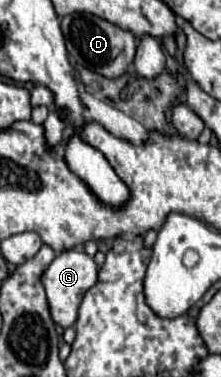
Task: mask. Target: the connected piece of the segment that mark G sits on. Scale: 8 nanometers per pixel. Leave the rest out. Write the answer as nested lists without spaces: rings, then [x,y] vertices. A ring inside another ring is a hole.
[[[68,249],[68,251],[62,251],[60,255],[54,257],[54,261],[42,273],[42,285],[46,289],[50,315],[58,325],[62,325],[66,329],[66,327],[72,327],[76,323],[78,305],[80,305],[84,293],[96,283],[96,279],[98,279],[96,275],[98,275],[98,267],[96,267],[94,259],[84,251]]]

